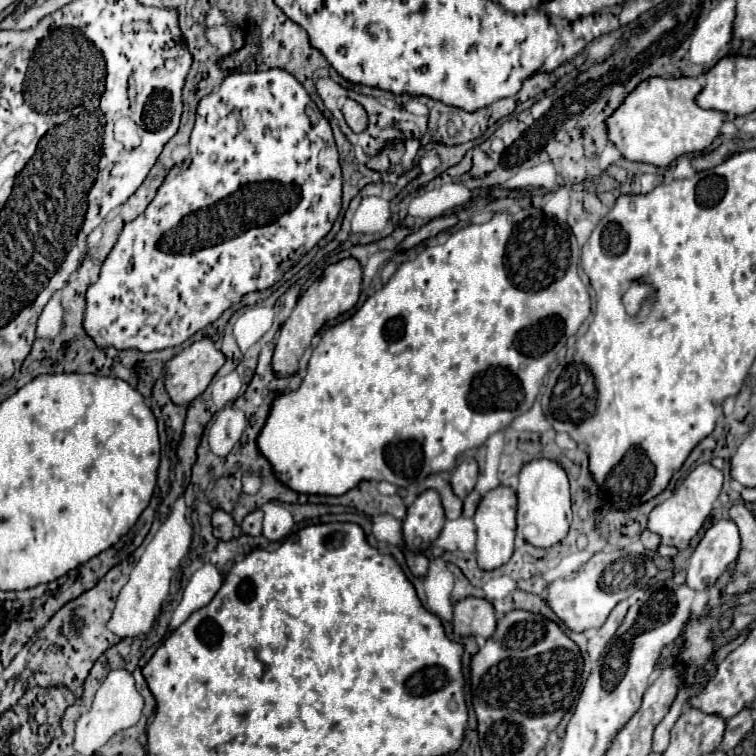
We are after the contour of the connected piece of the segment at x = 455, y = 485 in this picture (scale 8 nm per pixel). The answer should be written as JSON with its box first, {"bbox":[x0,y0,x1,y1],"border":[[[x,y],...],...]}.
{"bbox":[450,454,478,498],"border":[[[470,454],[460,456],[456,468],[452,470],[452,478],[450,478],[454,494],[458,498],[468,496],[476,484],[476,478],[478,478],[478,464],[476,464],[474,456],[470,456]]]}

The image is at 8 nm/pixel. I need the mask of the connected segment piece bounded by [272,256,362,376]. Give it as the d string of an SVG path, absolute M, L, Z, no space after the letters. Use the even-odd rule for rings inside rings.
M348 256L336 264L330 264L322 278L316 280L298 300L294 312L290 314L290 318L284 322L280 336L276 340L276 350L274 350L274 372L276 376L288 376L294 374L298 370L298 362L304 354L304 350L310 346L314 334L324 326L324 322L338 318L340 314L348 312L354 308L354 304L360 298L360 290L362 290L362 266L356 258Z

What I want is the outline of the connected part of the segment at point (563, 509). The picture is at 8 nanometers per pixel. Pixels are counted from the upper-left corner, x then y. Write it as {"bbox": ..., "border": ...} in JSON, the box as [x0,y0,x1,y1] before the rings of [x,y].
{"bbox":[516,458,572,548],"border":[[[536,458],[520,470],[520,484],[516,490],[518,496],[518,534],[524,536],[526,542],[548,548],[556,542],[560,542],[568,526],[572,522],[572,510],[570,510],[570,486],[568,476],[564,468],[548,458]]]}

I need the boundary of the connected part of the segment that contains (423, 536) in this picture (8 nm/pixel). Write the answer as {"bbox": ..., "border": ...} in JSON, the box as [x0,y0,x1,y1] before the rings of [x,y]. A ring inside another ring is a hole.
{"bbox":[402,490,444,548],"border":[[[424,490],[408,508],[402,524],[404,542],[412,548],[414,538],[424,542],[434,542],[444,526],[444,510],[440,504],[440,494],[436,490]]]}

